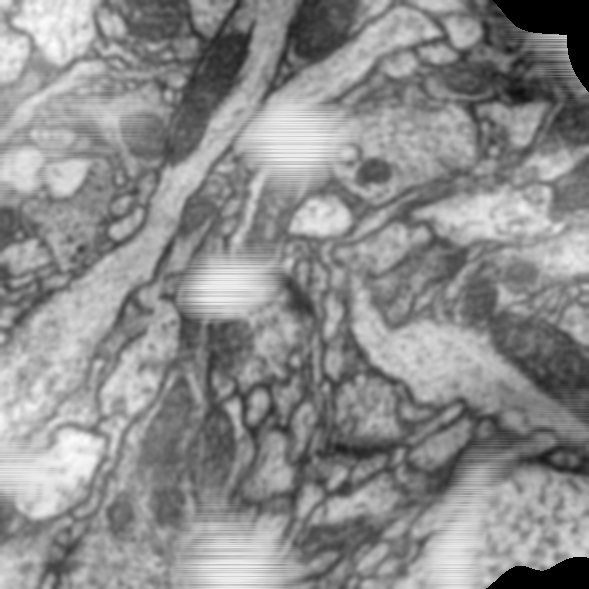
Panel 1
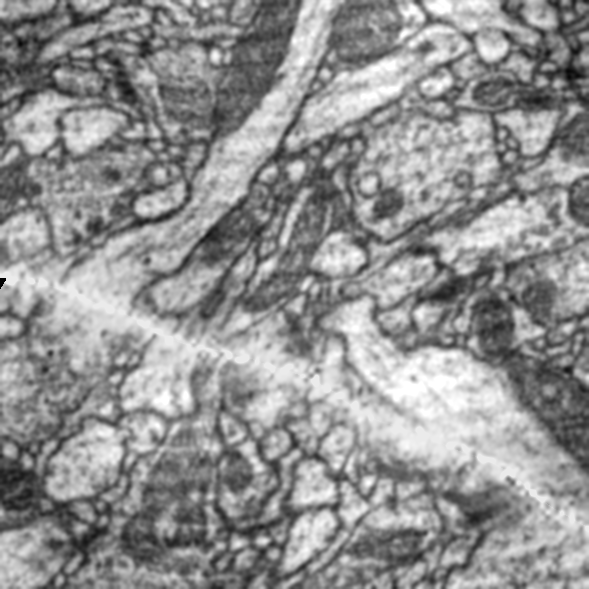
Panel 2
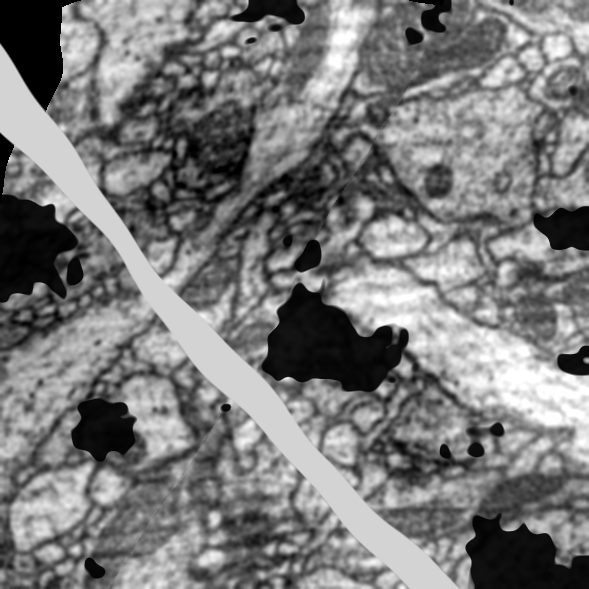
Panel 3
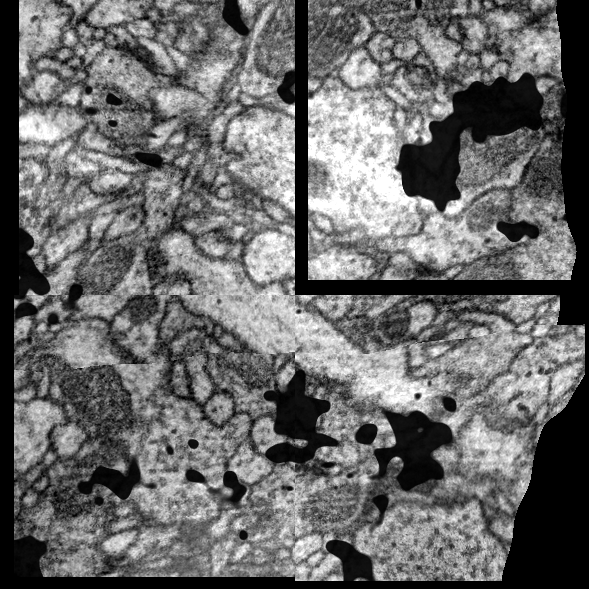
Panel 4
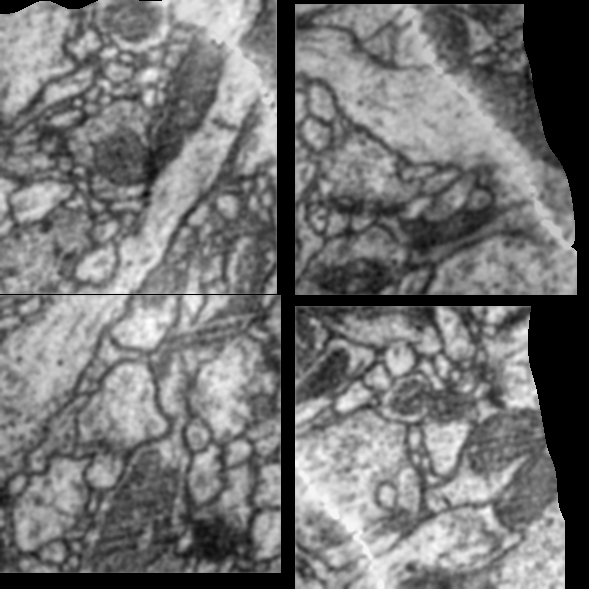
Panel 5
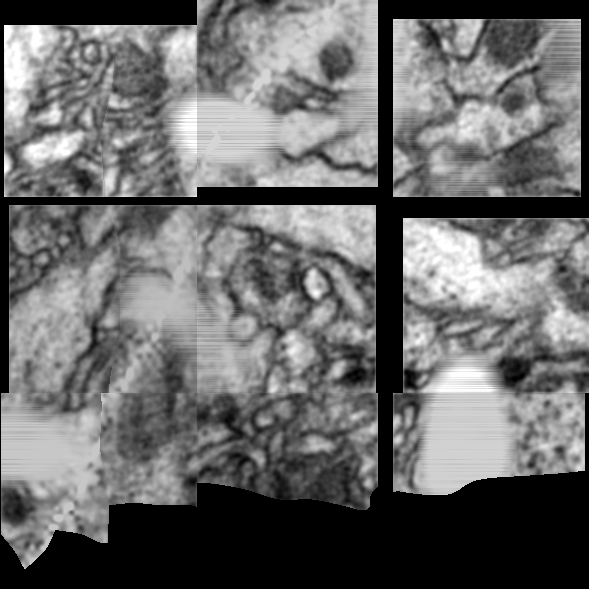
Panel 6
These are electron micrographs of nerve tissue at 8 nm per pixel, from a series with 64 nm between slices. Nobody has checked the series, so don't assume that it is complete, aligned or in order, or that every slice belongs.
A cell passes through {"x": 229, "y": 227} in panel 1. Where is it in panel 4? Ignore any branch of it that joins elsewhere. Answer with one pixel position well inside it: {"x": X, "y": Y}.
{"x": 214, "y": 245}

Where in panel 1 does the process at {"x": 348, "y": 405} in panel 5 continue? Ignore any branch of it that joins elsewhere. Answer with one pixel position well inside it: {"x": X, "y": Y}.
{"x": 399, "y": 65}

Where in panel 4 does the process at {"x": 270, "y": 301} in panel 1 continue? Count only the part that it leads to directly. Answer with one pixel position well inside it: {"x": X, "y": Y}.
{"x": 177, "y": 319}

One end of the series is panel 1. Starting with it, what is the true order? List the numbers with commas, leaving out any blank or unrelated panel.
1, 2, 5, 3, 6, 4

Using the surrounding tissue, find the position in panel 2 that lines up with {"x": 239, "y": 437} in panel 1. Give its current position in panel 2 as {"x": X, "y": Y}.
{"x": 259, "y": 472}

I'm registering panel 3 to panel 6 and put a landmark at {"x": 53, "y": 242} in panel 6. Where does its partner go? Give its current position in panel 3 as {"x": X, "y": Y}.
{"x": 87, "y": 293}

